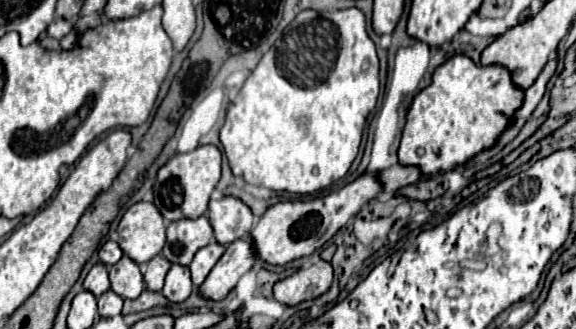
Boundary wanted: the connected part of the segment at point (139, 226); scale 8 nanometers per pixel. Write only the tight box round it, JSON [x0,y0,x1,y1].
[118,201,166,263]

